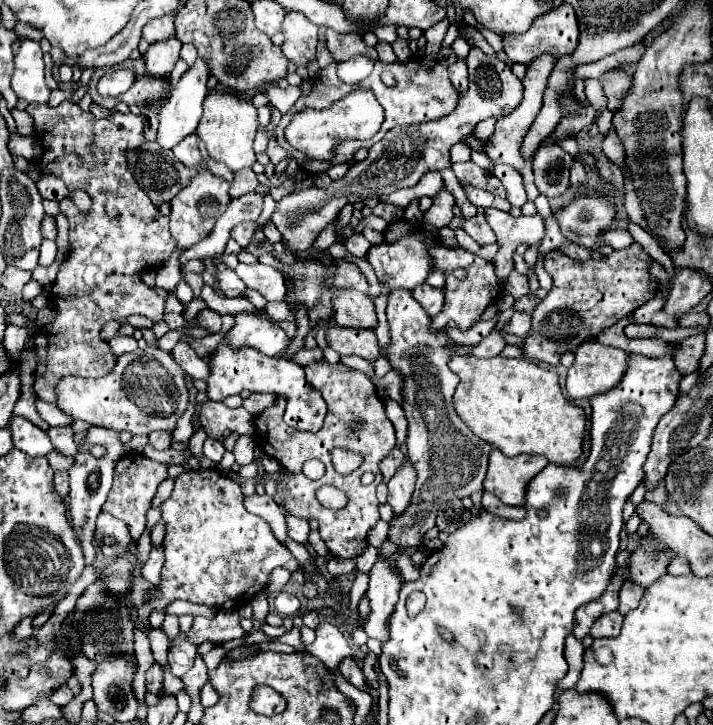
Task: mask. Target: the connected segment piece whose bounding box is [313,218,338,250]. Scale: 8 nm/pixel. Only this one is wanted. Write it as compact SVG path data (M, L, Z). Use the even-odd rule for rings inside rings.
M337 219L333 220L328 226L319 234L313 247L317 250L325 250L334 242L336 242L336 225Z

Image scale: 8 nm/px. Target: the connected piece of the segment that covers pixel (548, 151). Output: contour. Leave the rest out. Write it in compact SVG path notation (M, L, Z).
M560 146L540 148L532 160L534 182L540 194L548 198L562 196L570 182L570 168L574 158Z

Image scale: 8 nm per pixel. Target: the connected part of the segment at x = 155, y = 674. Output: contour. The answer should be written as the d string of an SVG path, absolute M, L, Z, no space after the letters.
M154 662L152 668L146 672L146 690L150 694L158 694L162 690L162 668Z

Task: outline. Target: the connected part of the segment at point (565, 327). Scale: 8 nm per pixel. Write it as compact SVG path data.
M632 242L624 250L614 250L606 258L590 258L586 262L570 258L558 250L546 254L544 268L554 284L548 296L532 312L532 330L522 344L524 356L556 366L566 350L576 350L584 340L596 338L604 328L630 316L658 290L658 284L648 270L652 262L654 260L638 242Z

